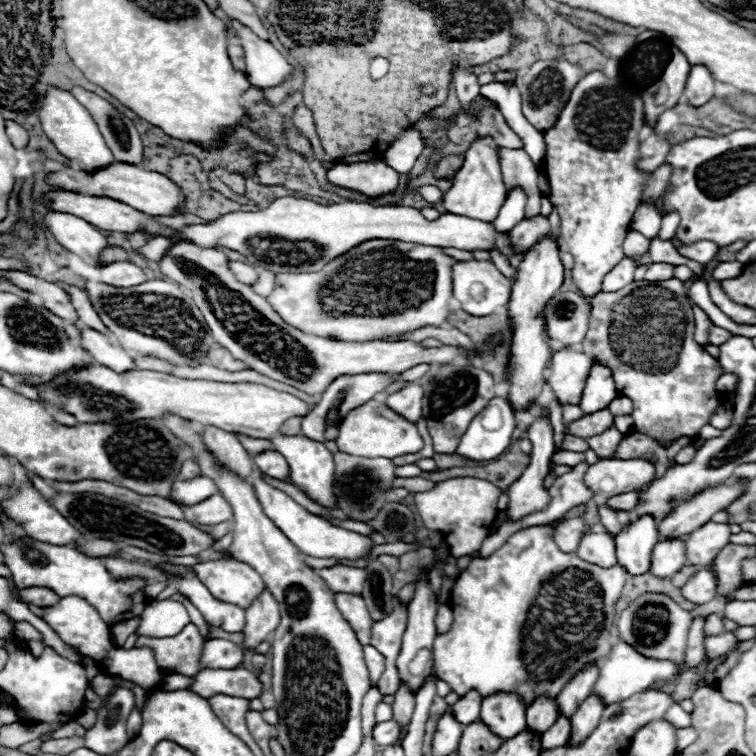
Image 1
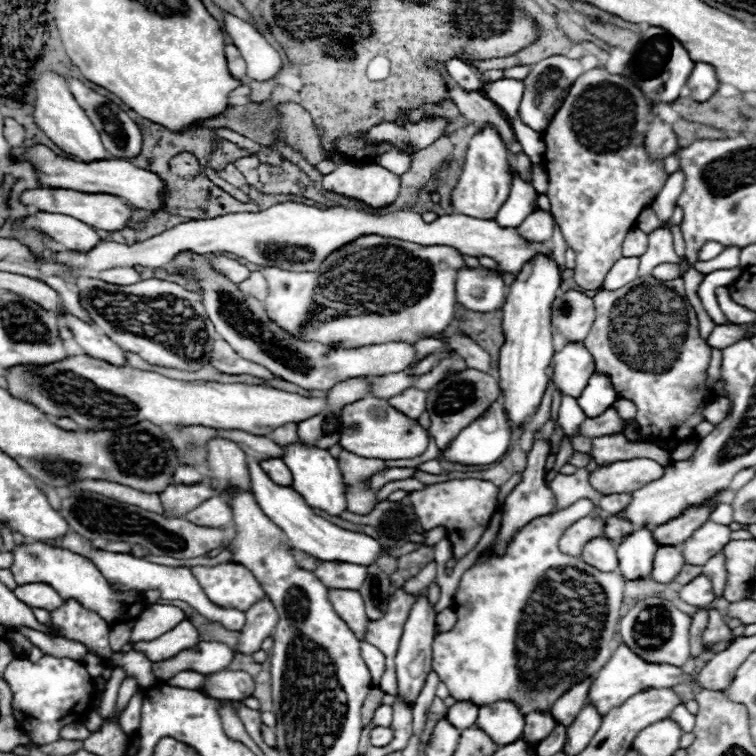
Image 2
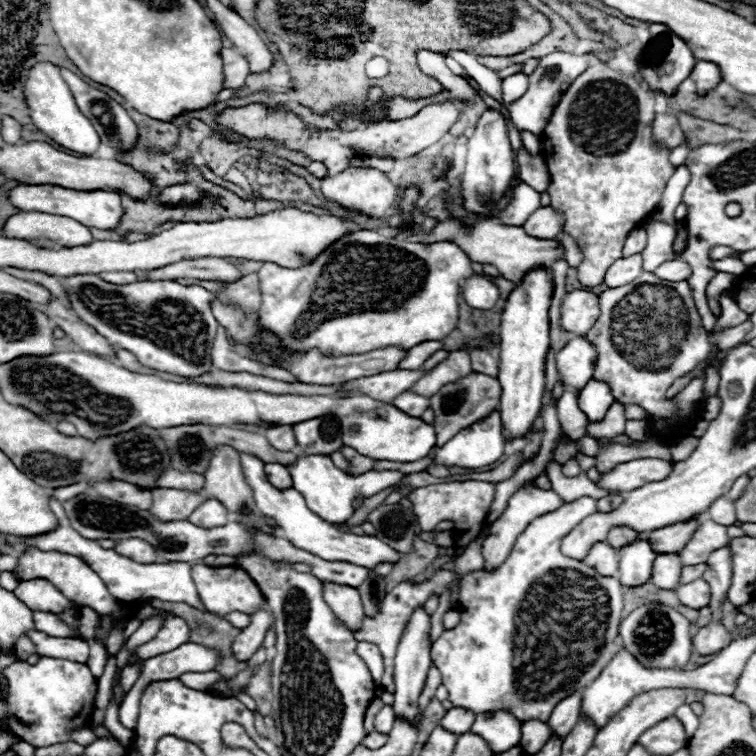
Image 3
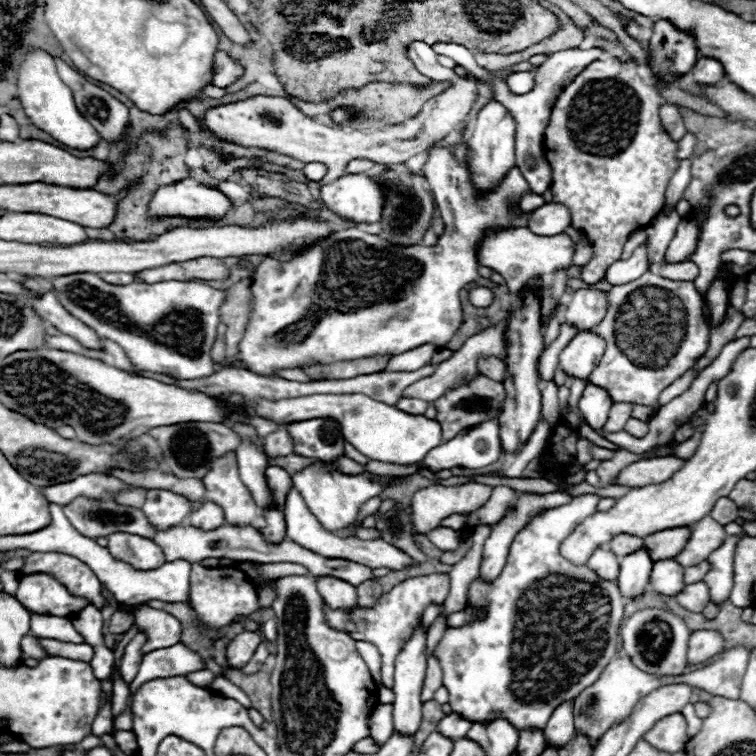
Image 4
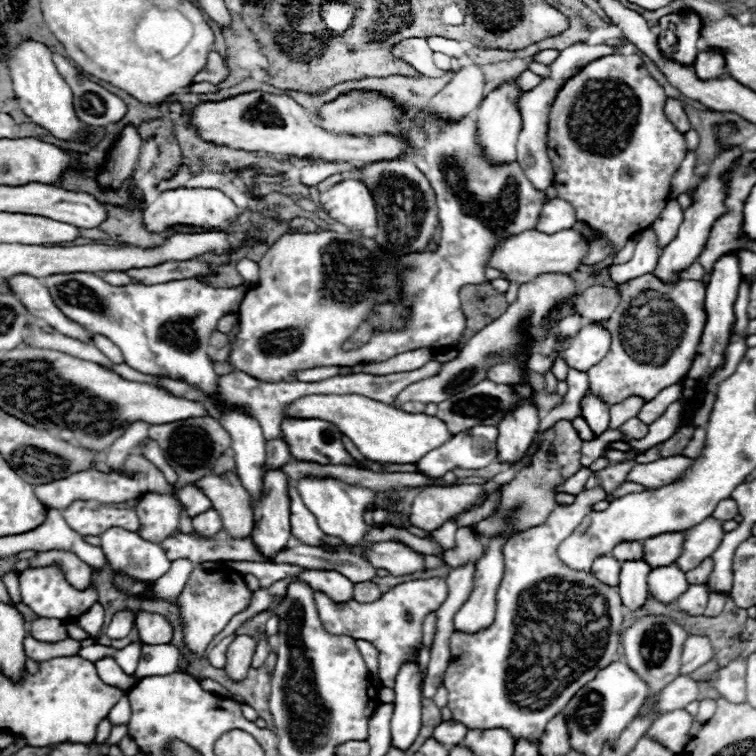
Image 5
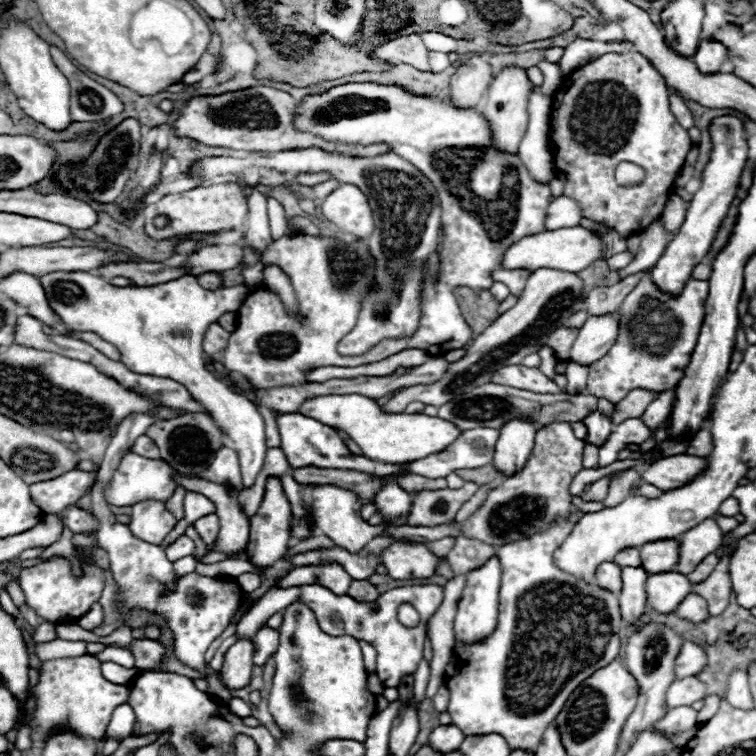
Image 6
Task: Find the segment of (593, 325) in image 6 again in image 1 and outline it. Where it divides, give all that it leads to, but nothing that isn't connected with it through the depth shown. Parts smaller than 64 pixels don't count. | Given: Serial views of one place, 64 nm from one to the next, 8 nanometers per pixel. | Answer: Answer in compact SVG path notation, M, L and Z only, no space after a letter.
M564 348L552 356L548 368L552 374L546 380L552 386L552 392L558 402L578 404L588 372L592 368L592 358L580 350Z

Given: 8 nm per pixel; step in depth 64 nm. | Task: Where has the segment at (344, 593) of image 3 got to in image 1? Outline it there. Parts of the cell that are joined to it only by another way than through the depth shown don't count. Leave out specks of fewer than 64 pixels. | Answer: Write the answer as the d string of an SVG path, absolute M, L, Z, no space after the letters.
M336 592L334 602L336 602L336 608L340 610L340 614L344 616L344 620L348 620L348 624L352 624L352 630L356 632L356 638L360 640L360 644L362 646L370 644L372 620L368 616L368 608L364 604L364 598L356 596L356 594Z

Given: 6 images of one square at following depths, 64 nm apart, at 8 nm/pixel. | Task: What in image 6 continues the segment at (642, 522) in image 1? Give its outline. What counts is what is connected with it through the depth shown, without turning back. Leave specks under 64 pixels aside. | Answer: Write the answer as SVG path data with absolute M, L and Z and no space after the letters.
M622 568L622 592L618 594L622 620L634 624L646 612L646 578L644 568Z

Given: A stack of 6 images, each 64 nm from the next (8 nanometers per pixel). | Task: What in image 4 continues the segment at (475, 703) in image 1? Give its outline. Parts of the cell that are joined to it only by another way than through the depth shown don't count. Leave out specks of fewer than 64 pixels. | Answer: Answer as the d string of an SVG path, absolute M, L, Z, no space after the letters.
M450 714L450 716L446 716L444 720L440 720L440 724L438 724L436 730L438 730L442 736L450 738L450 740L460 740L460 738L466 736L466 732L468 732L470 726L472 726L472 724L468 724L466 720L460 720L460 716Z

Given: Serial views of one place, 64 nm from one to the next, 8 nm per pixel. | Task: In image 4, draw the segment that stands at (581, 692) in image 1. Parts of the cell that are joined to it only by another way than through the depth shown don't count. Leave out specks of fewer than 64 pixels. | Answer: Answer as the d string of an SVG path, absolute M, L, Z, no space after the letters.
M572 702L562 704L556 708L552 718L544 728L544 740L548 746L564 748L574 738L574 716L572 716Z

